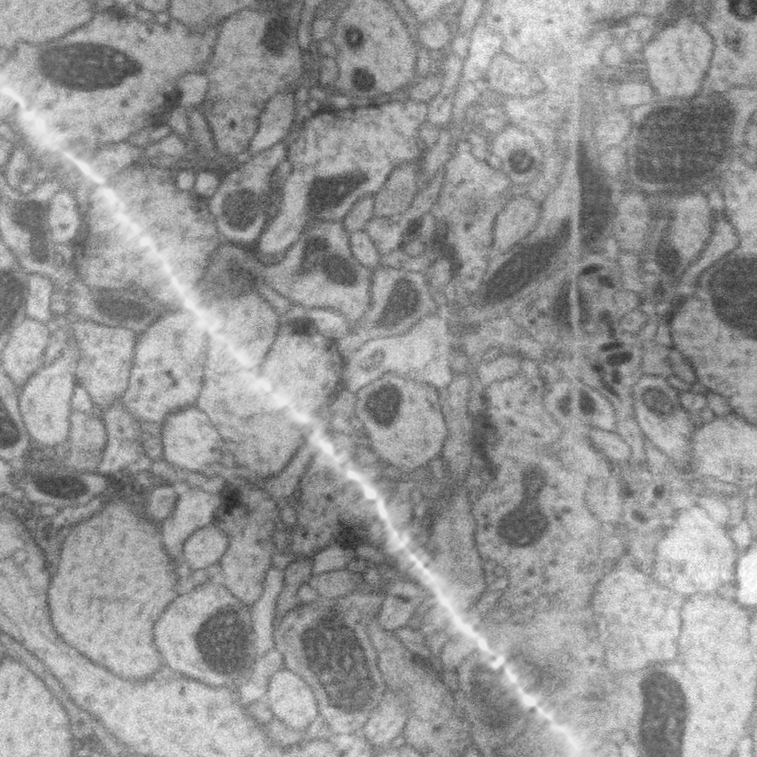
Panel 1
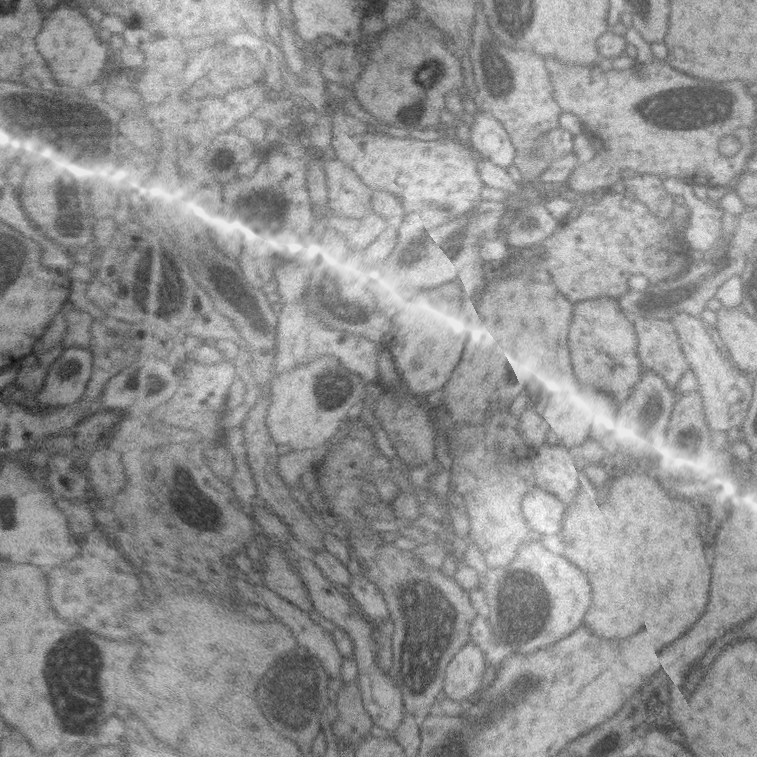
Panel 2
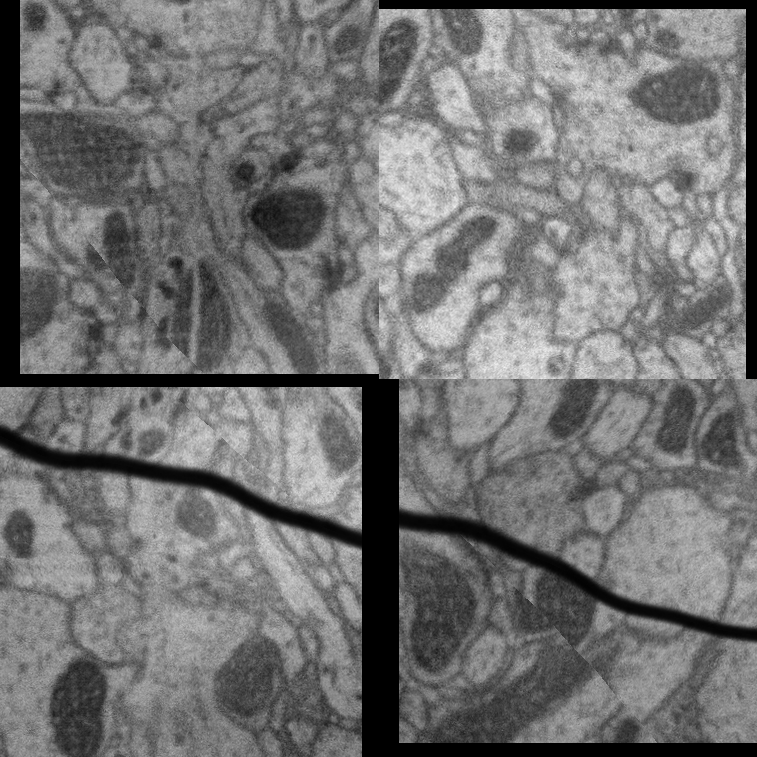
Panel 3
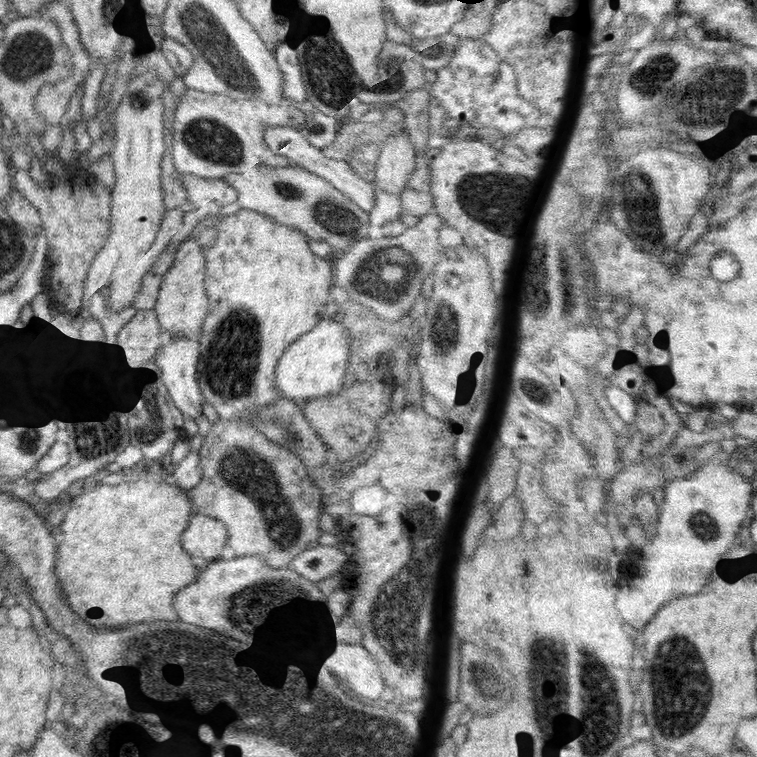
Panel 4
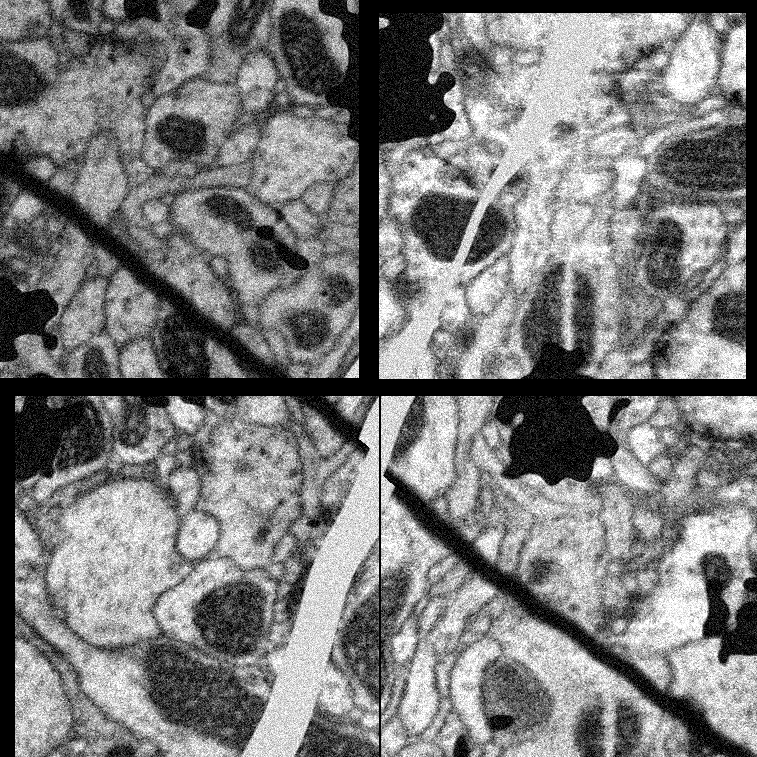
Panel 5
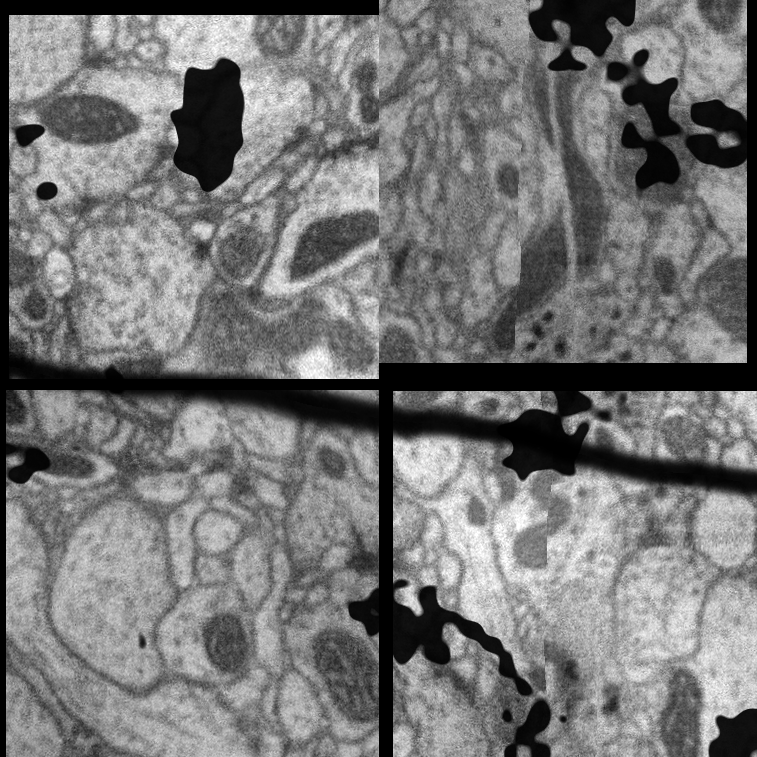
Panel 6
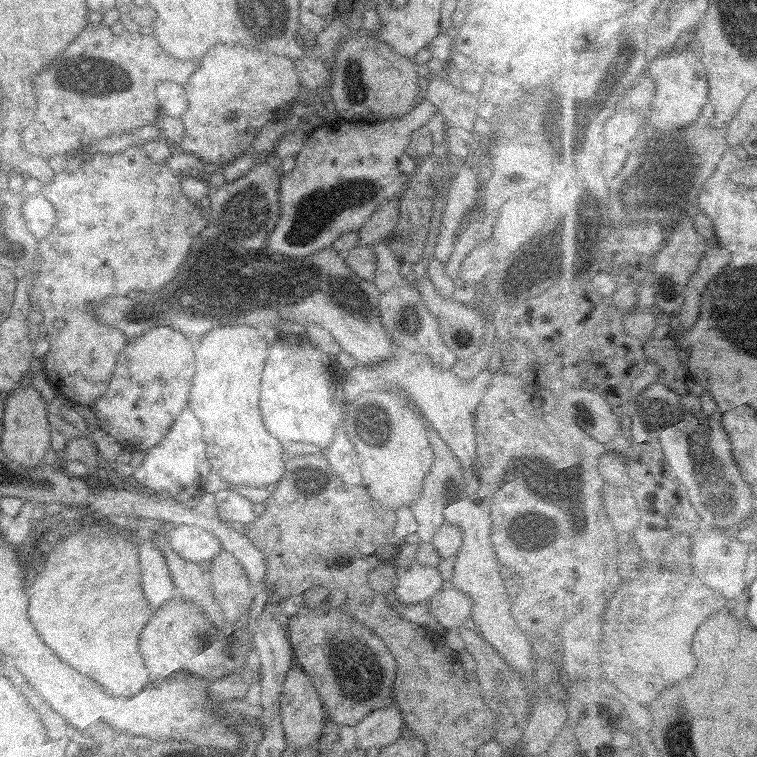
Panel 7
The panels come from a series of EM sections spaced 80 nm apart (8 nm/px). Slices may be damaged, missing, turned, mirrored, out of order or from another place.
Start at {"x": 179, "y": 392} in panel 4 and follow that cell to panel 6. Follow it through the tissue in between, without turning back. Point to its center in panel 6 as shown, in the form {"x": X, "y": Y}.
{"x": 203, "y": 424}

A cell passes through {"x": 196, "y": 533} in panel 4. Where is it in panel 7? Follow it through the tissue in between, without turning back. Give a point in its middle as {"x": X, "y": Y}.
{"x": 195, "y": 545}

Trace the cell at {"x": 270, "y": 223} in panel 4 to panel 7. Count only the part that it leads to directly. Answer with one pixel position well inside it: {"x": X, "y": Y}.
{"x": 226, "y": 393}

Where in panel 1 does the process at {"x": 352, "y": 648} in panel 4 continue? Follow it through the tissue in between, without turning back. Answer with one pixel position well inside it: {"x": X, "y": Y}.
{"x": 293, "y": 702}

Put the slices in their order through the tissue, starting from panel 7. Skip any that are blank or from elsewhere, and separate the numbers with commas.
7, 6, 1, 2, 3, 5, 4

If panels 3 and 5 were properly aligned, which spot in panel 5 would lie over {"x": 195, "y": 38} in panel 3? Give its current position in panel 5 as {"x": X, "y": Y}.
{"x": 545, "y": 37}

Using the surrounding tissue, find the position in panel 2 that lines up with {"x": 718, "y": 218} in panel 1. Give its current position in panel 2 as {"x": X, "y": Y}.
{"x": 15, "y": 195}

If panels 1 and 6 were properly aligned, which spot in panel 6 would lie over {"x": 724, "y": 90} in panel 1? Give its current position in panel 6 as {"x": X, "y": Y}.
{"x": 696, "y": 91}

